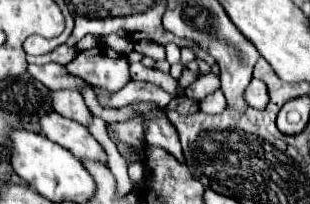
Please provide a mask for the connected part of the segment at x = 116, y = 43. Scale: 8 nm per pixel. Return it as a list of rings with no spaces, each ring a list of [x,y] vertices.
[[[108,35],[108,37],[104,37],[104,43],[106,43],[110,49],[114,49],[116,53],[122,53],[122,55],[128,55],[128,53],[132,51],[132,43],[130,43],[128,39],[124,39],[124,37],[118,37],[118,35]]]

